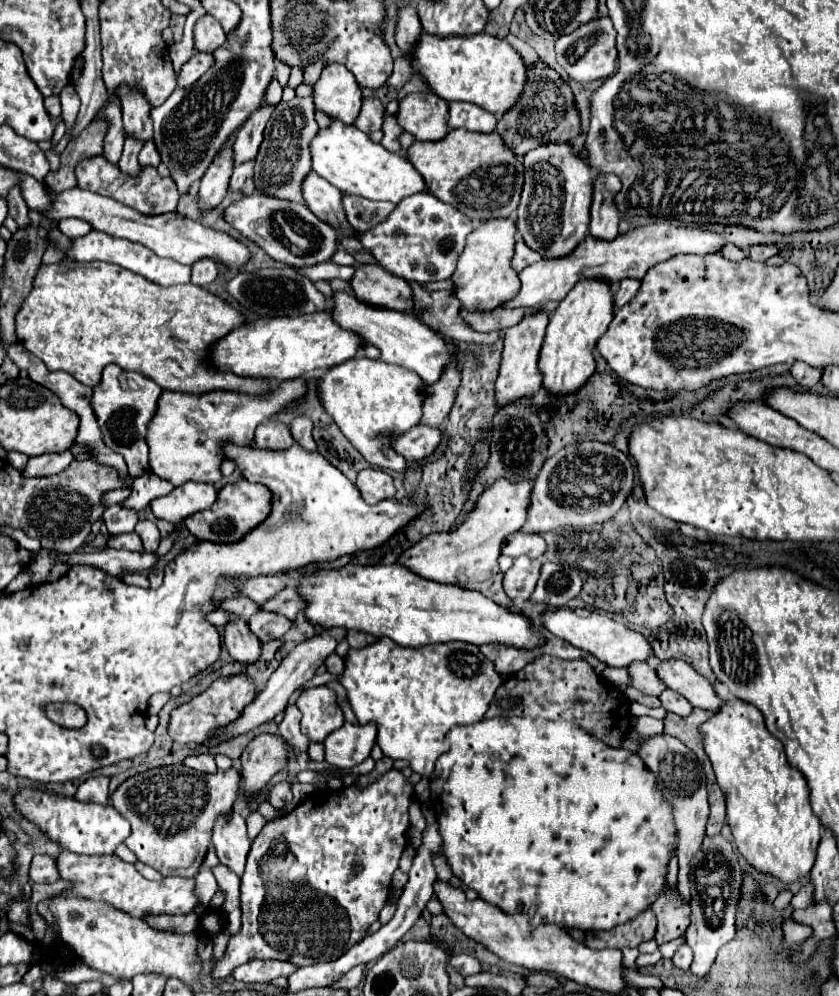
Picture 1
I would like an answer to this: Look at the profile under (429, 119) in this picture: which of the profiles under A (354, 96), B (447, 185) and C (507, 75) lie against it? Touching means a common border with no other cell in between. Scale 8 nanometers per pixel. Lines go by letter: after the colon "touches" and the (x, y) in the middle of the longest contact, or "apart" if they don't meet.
A: apart
B: touches (433, 140)
C: touches (439, 96)

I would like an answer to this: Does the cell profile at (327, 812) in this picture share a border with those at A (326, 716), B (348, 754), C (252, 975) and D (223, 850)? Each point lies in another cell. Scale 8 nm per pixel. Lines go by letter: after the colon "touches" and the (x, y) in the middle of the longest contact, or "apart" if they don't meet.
A: apart
B: apart
C: touches (265, 959)
D: touches (246, 858)

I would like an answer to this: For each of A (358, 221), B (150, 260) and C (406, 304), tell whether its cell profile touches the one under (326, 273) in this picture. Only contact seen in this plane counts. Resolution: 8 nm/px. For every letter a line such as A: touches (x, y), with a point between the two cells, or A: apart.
A: apart
B: apart
C: touches (353, 272)

